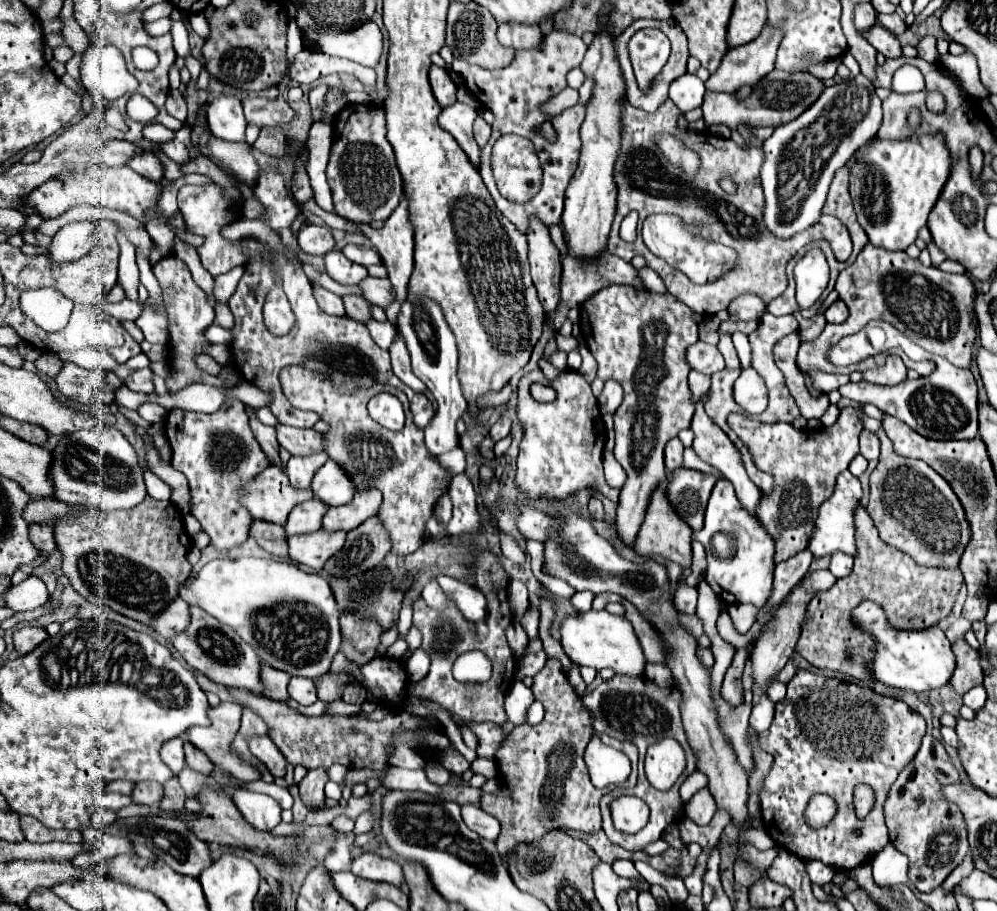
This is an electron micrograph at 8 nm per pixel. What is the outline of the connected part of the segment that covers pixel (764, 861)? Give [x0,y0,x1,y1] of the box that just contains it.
[737,845,778,873]

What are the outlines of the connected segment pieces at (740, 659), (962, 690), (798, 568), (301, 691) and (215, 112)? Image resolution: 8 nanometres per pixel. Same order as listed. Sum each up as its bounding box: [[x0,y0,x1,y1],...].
[[720,645,753,707],[949,637,981,695],[759,549,813,619],[289,677,317,705],[207,95,247,141]]

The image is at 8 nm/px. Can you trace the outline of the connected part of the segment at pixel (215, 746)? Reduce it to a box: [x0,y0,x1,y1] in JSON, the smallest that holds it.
[185,701,261,781]

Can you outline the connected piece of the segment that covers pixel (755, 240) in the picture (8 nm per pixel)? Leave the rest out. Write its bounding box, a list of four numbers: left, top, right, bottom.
[607,99,851,315]

